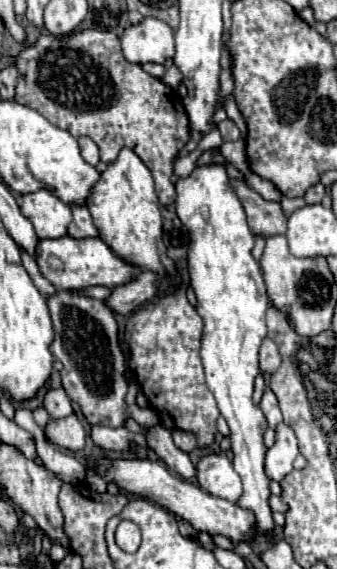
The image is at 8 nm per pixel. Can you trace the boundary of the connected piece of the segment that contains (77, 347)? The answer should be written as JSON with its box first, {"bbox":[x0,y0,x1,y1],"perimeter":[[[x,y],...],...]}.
{"bbox":[48,290,128,426],"perimeter":[[[58,290],[48,298],[48,308],[56,332],[52,354],[64,364],[60,374],[68,398],[80,404],[82,414],[92,426],[122,426],[128,418],[124,402],[128,382],[124,378],[124,354],[118,344],[118,324],[112,310],[104,300],[84,298],[66,290]]]}

